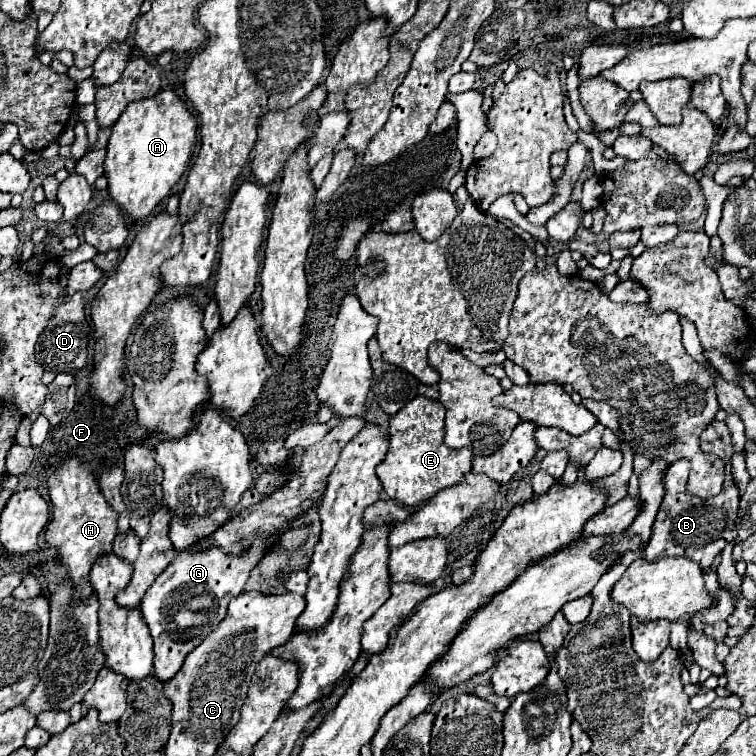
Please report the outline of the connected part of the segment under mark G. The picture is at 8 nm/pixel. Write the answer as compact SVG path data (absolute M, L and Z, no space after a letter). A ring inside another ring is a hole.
M257 531L251 547L241 555L227 555L219 547L199 549L197 545L177 553L169 567L149 587L139 607L153 637L153 667L157 679L163 683L169 681L181 669L187 653L193 651L225 619L229 605L227 599L243 593L245 581L267 549L269 533Z

